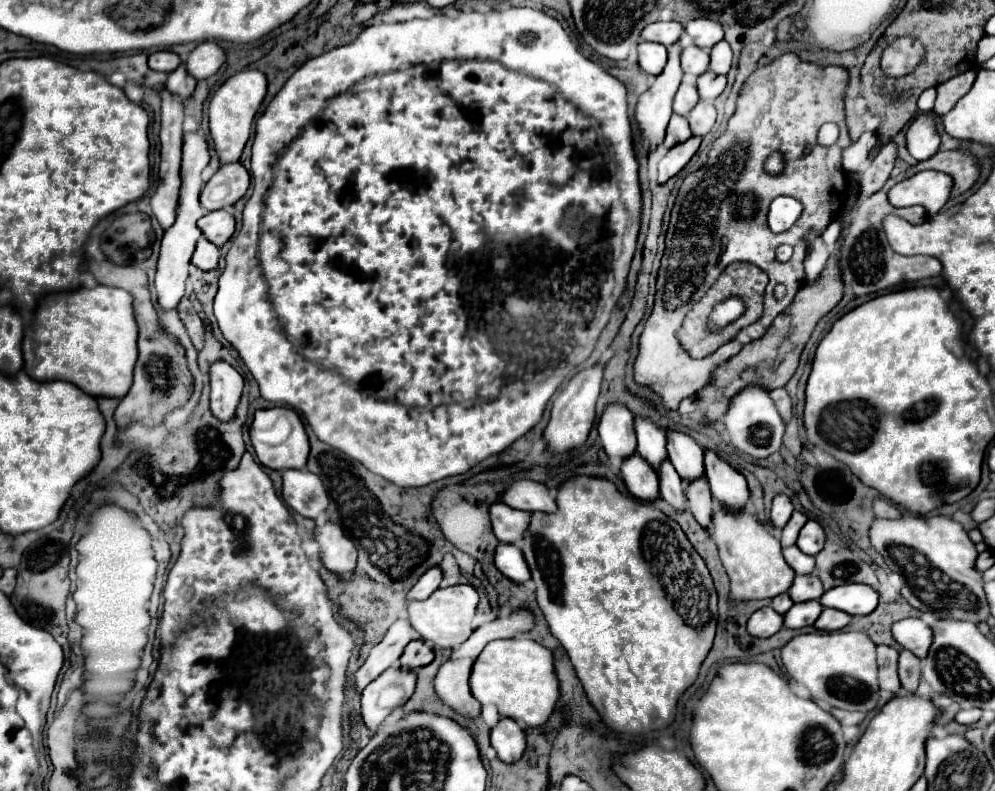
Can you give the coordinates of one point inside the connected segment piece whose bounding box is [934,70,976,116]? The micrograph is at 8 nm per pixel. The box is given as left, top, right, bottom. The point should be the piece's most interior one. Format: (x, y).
(949, 92)

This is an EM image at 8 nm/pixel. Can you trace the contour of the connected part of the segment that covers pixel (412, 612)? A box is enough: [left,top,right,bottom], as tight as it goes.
[406,584,478,648]

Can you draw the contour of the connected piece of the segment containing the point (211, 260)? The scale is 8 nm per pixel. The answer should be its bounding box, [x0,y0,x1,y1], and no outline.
[192,236,220,270]

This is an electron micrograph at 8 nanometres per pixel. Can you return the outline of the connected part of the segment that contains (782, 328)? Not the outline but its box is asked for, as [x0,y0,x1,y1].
[700,250,842,420]

